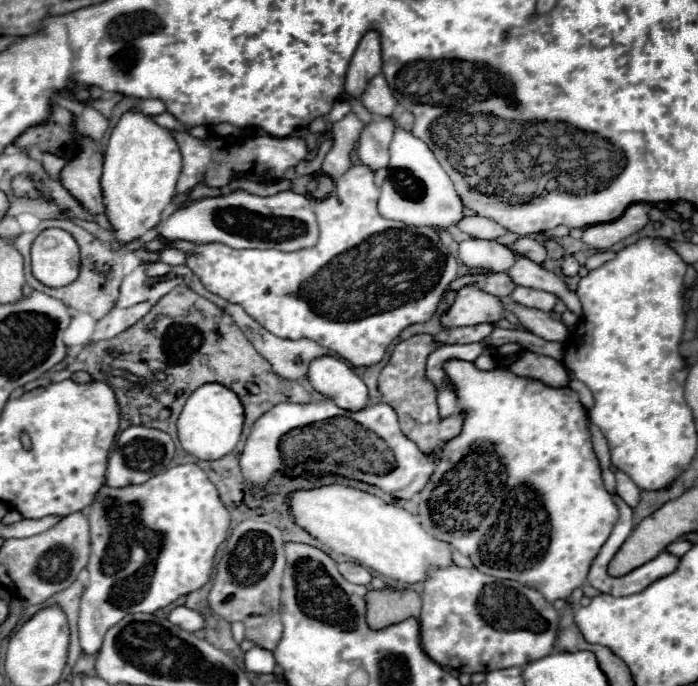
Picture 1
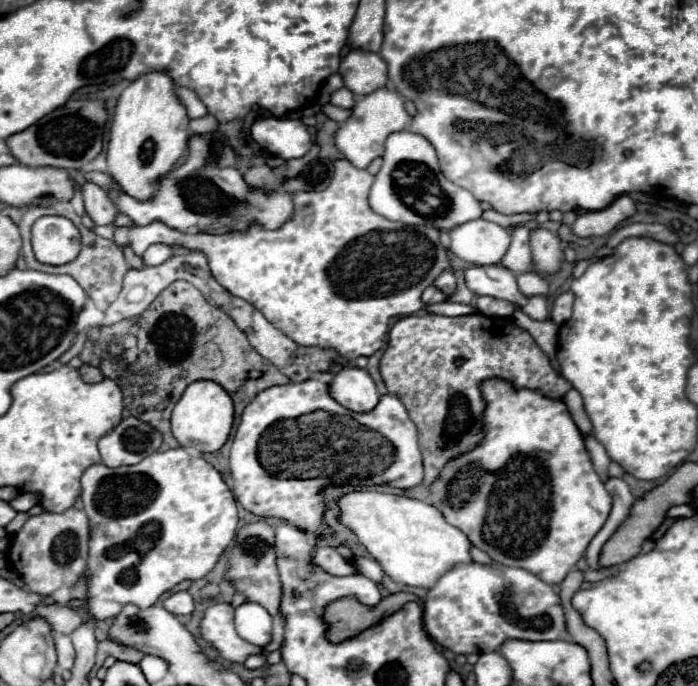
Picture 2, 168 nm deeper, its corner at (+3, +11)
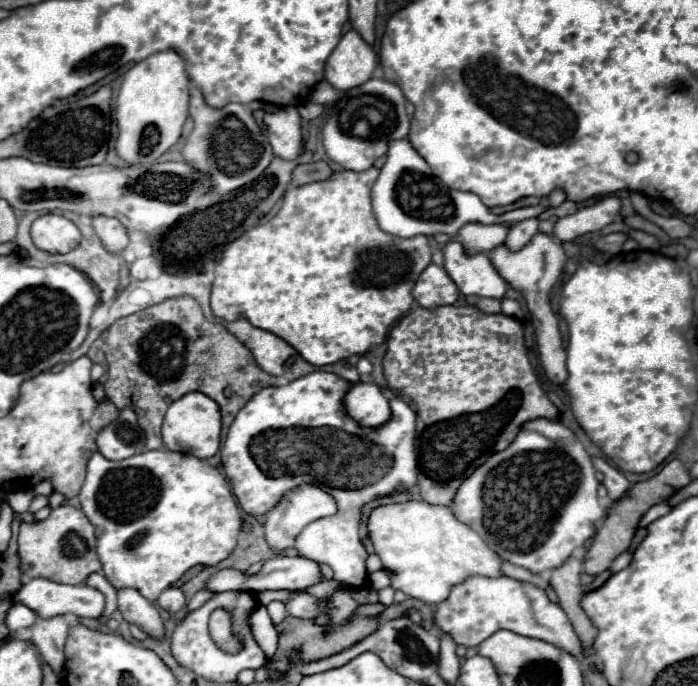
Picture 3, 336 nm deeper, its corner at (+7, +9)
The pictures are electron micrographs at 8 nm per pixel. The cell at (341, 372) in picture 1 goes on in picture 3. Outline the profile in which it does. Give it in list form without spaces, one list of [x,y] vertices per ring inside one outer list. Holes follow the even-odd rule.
[[[359,381],[351,385],[343,397],[343,405],[361,427],[379,427],[391,417],[389,401],[375,383]]]

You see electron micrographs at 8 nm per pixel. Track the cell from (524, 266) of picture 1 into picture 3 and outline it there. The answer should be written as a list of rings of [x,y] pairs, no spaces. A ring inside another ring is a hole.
[[[525,219],[521,223],[515,223],[509,227],[509,235],[507,235],[507,249],[509,251],[519,251],[519,247],[525,247],[531,237],[537,233],[537,225],[539,221],[537,219]]]

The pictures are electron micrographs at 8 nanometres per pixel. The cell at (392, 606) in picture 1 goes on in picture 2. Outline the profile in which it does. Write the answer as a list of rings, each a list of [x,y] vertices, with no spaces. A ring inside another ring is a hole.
[[[393,593],[385,599],[381,599],[375,607],[365,607],[353,597],[343,597],[325,607],[323,621],[327,623],[327,639],[331,643],[341,643],[345,639],[351,639],[359,635],[361,631],[369,629],[371,625],[377,625],[381,619],[387,619],[387,615],[399,611],[405,603],[419,601],[413,593]]]

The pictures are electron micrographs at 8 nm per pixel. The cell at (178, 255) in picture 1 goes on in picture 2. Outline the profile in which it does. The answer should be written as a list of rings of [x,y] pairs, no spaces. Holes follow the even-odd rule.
[[[151,245],[143,253],[143,265],[161,265],[171,257],[171,247],[169,245]]]

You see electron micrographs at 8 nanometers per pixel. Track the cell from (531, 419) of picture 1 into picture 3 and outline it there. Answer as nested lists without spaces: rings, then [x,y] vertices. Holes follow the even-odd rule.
[[[533,419],[531,423],[523,423],[523,431],[519,431],[511,447],[499,451],[499,455],[491,455],[483,467],[477,467],[461,483],[451,511],[461,523],[475,529],[503,561],[525,567],[531,573],[543,573],[559,567],[595,533],[597,521],[605,515],[599,505],[597,487],[599,481],[591,457],[577,435],[559,419]]]

